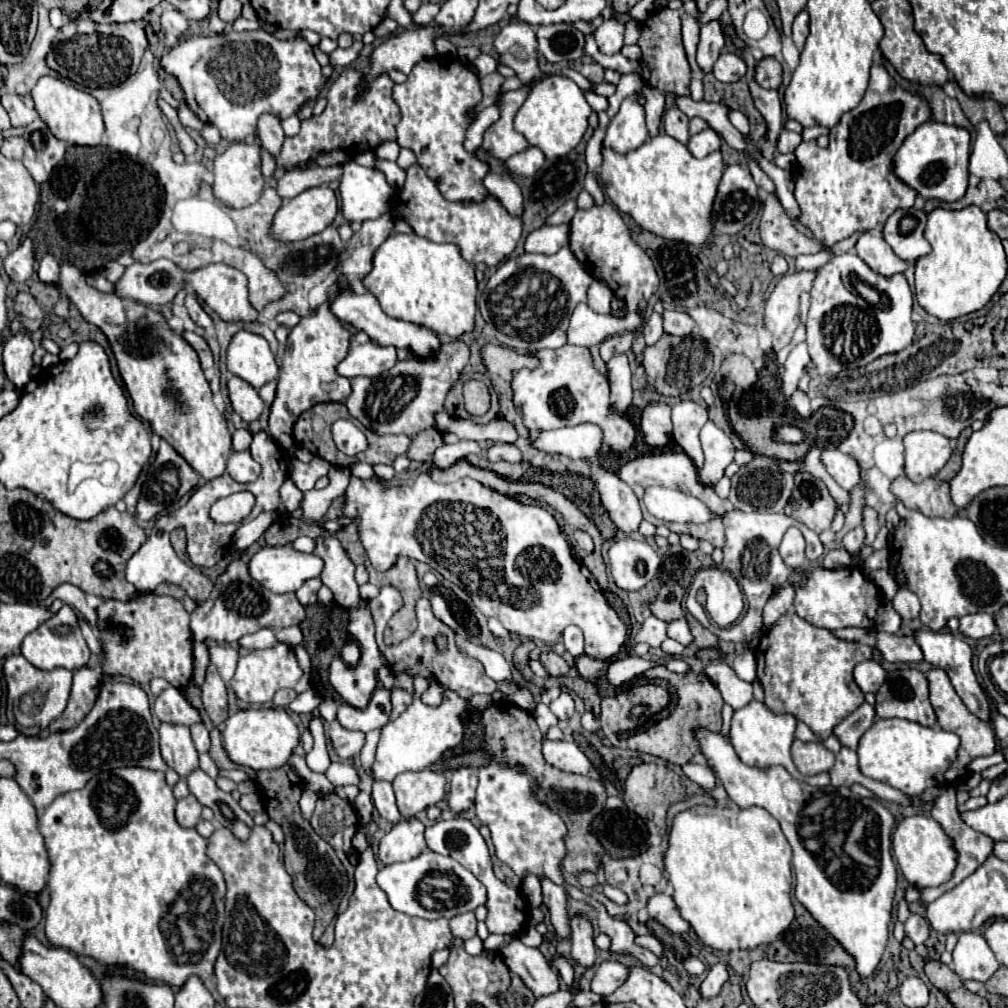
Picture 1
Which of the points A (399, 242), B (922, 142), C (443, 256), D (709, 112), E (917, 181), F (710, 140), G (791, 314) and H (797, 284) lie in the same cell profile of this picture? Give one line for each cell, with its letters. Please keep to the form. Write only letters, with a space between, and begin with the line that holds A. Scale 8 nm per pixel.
A C
B E
D
F
G H

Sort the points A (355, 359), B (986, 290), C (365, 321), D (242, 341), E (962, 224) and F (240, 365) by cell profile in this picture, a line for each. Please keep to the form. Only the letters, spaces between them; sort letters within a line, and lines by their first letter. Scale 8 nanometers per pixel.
A
B E
C
D F

